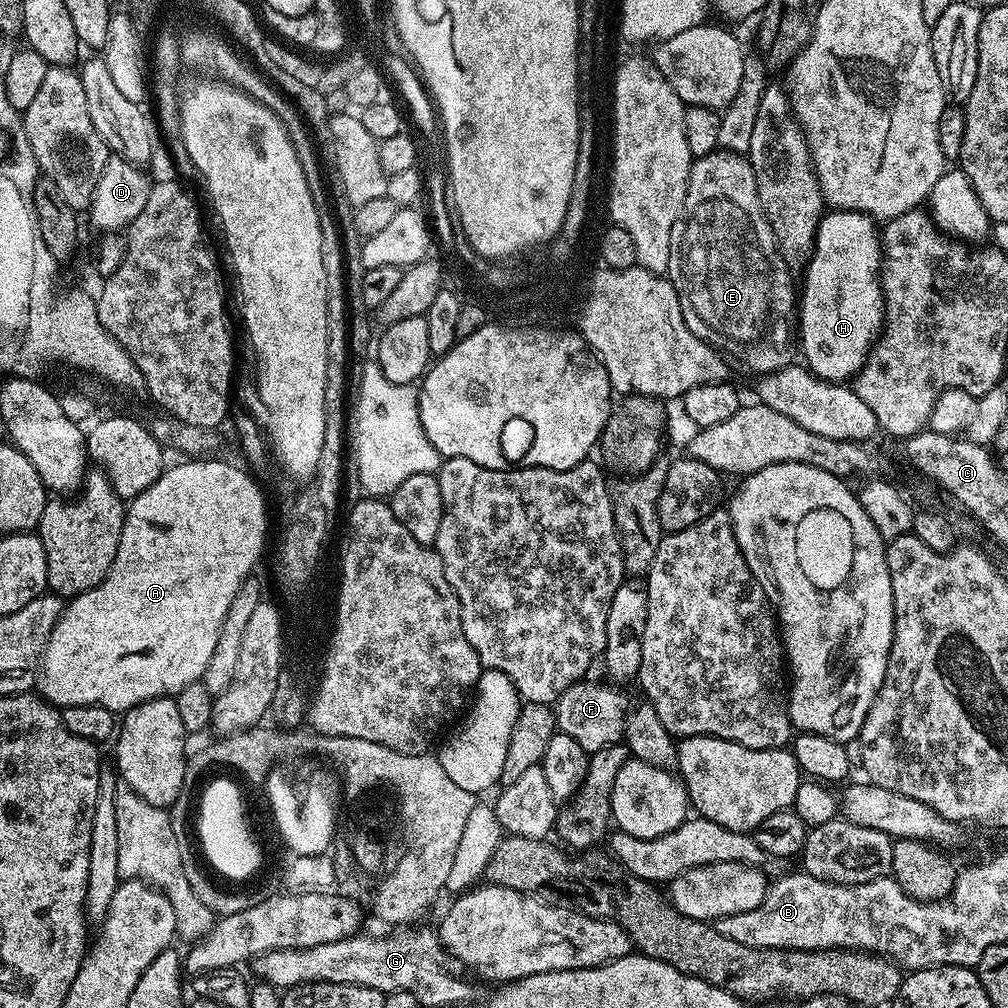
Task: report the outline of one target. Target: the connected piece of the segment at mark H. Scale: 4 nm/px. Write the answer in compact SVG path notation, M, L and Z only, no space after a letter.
M825 211L820 217L812 256L802 269L804 285L798 288L798 344L804 347L809 372L833 382L848 382L864 367L873 344L884 330L884 291L880 285L882 232L865 212Z

